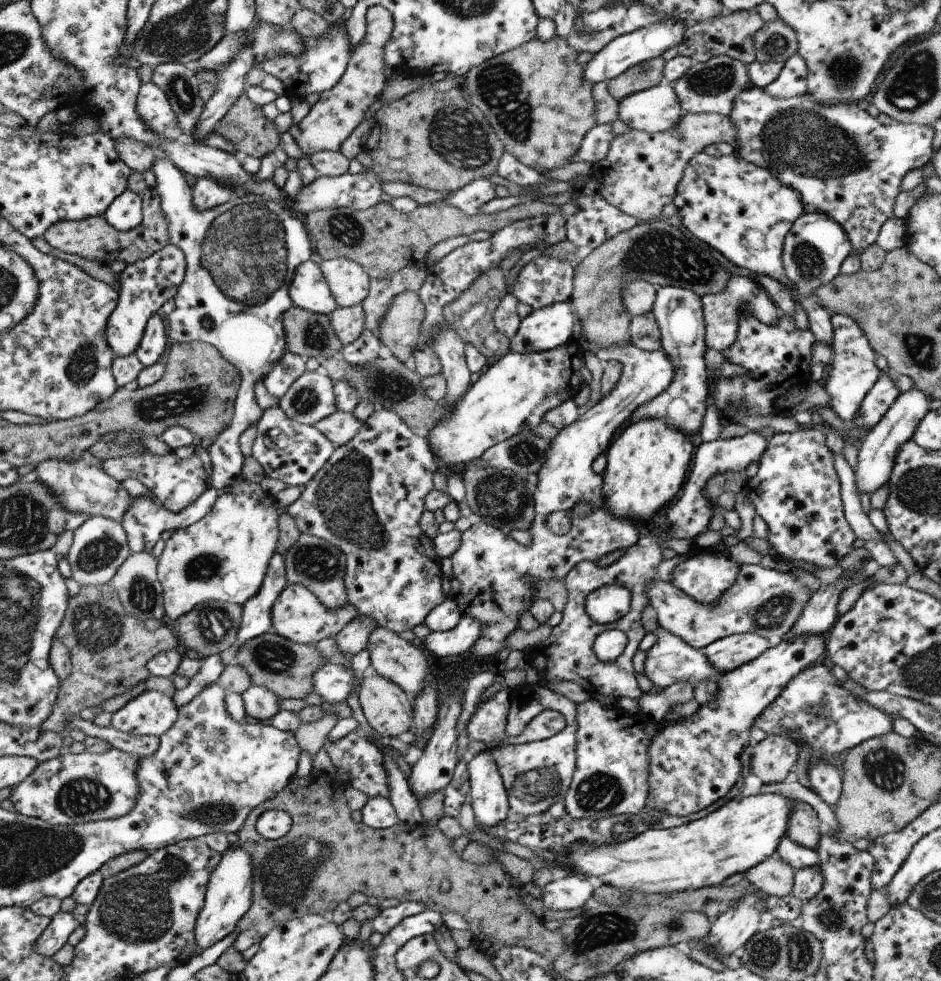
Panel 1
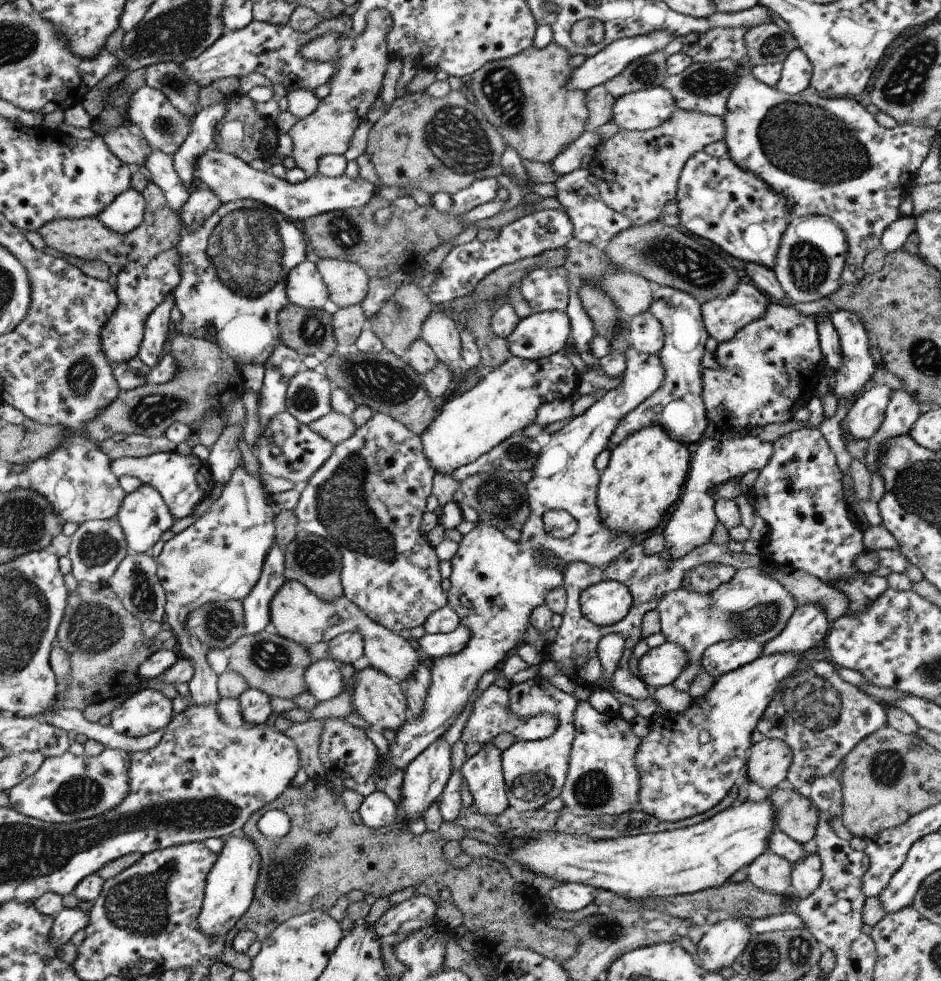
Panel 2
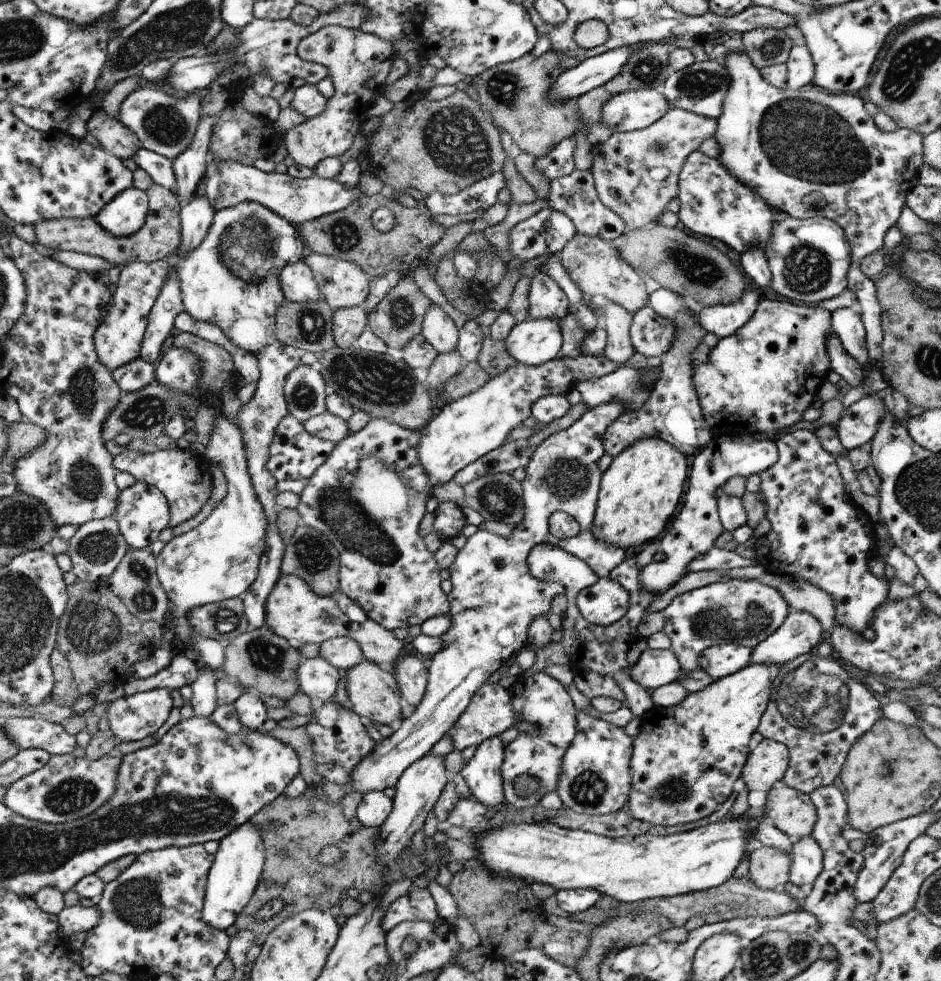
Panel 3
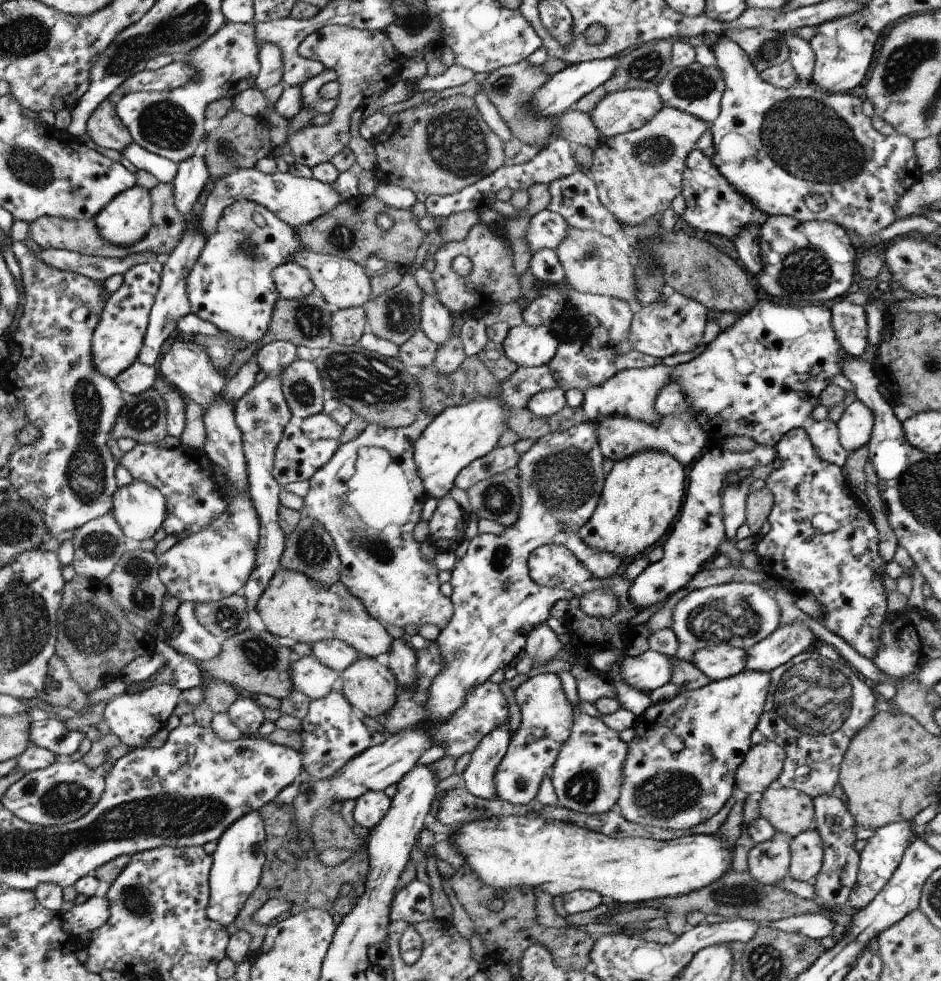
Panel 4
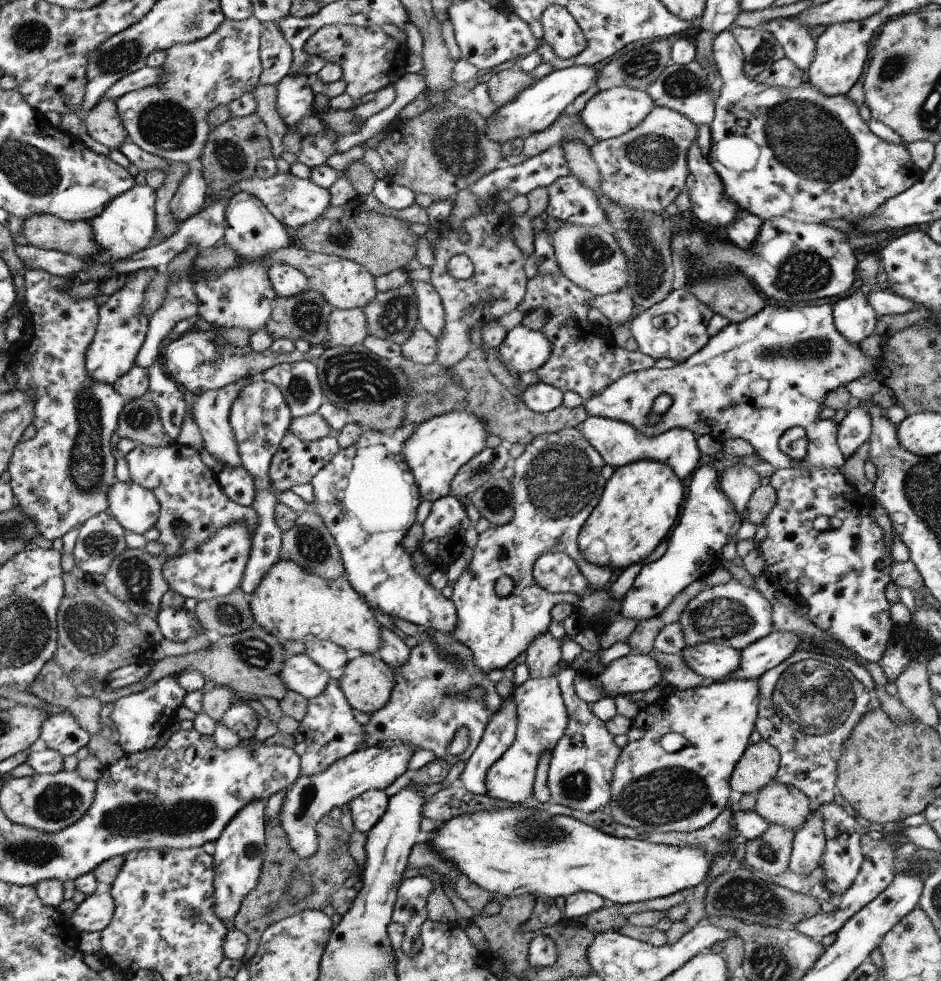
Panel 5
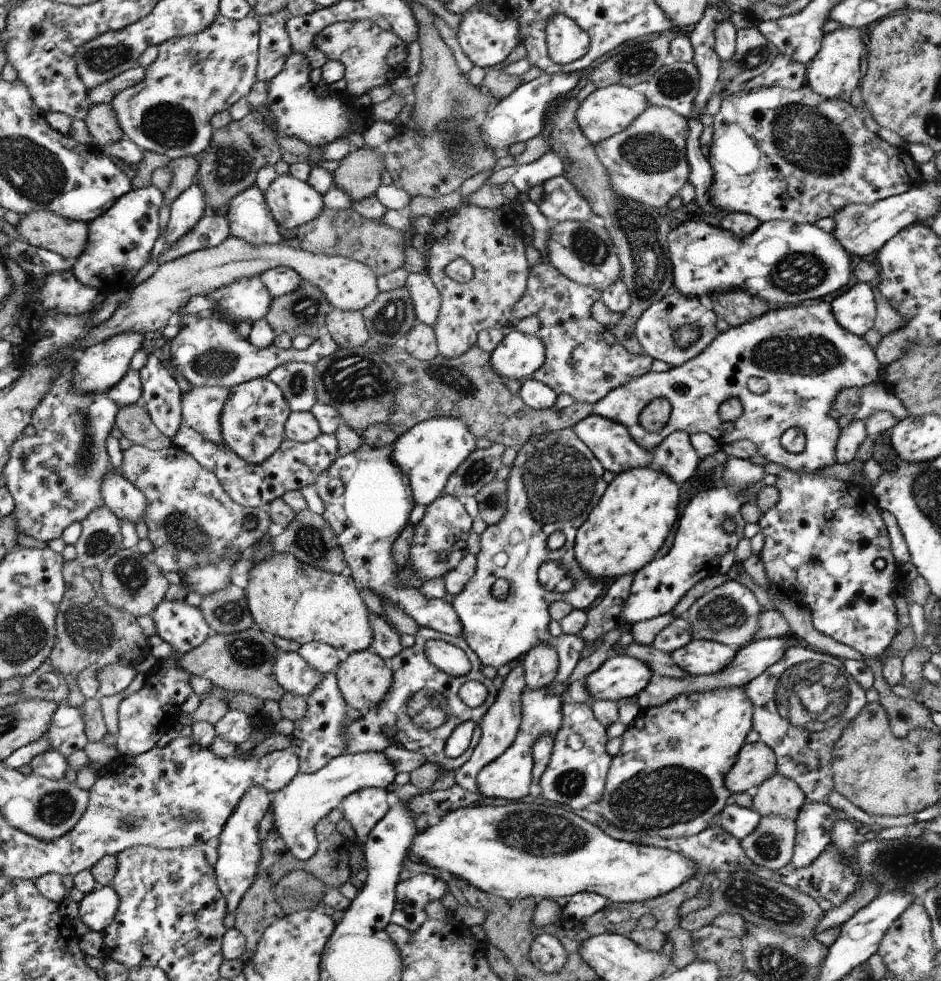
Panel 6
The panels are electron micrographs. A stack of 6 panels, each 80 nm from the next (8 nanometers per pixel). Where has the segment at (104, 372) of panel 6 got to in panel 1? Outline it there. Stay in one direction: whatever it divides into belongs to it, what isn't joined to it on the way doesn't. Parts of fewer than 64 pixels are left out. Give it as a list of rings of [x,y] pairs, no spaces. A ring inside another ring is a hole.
[[[168,244],[148,258],[128,264],[117,276],[117,285],[120,289],[119,306],[108,321],[107,328],[108,342],[111,343],[112,352],[117,357],[135,354],[143,340],[147,322],[154,313],[160,313],[159,309],[166,301],[176,295],[177,288],[185,276],[185,267],[186,260],[182,250]]]

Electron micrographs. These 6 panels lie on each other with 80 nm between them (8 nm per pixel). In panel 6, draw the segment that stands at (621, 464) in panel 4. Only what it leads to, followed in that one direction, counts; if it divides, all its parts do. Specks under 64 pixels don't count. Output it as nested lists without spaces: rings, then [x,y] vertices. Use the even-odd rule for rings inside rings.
[[[651,468],[624,471],[607,485],[603,500],[595,506],[575,537],[575,557],[593,579],[636,574],[651,563],[679,520],[679,485]]]

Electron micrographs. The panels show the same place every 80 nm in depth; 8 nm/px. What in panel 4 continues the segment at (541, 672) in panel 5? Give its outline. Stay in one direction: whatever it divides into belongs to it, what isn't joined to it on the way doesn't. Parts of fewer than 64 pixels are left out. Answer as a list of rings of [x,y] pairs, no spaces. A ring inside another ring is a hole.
[[[544,623],[532,629],[530,636],[527,638],[527,646],[524,652],[533,660],[533,666],[538,667],[558,658],[563,651],[563,647],[557,634]]]

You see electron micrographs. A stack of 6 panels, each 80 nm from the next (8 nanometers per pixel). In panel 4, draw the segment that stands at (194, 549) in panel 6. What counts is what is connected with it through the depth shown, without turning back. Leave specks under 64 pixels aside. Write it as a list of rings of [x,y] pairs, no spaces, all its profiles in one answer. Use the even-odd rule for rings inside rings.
[[[173,442],[164,448],[158,445],[136,443],[120,459],[120,464],[130,472],[134,481],[144,481],[156,487],[167,499],[167,516],[162,528],[168,535],[188,538],[211,525],[227,508],[225,496],[220,494],[221,484],[216,484],[212,464],[203,449]]]

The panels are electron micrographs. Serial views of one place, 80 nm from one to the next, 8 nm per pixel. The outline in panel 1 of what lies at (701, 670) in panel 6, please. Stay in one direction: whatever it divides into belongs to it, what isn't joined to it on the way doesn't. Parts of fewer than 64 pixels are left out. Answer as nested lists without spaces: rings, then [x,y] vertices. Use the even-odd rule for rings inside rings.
[[[742,633],[714,641],[701,651],[717,672],[724,674],[748,664],[770,647],[767,638],[757,634]]]

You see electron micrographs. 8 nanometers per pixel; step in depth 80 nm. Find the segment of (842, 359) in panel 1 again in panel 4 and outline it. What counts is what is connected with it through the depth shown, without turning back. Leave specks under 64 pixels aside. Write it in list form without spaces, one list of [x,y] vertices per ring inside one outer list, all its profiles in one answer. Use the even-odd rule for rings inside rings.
[[[840,298],[831,307],[831,323],[849,356],[860,358],[869,343],[865,306]]]

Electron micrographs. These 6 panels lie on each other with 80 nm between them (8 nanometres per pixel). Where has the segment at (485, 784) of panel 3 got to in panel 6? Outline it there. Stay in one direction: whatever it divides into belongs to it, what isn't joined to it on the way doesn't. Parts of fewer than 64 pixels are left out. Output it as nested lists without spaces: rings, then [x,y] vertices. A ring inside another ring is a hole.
[[[522,666],[511,669],[503,682],[502,688],[497,690],[496,700],[479,722],[481,737],[476,748],[473,748],[472,756],[454,771],[456,784],[467,791],[479,792],[478,776],[480,772],[492,761],[502,756],[505,750],[510,749],[519,734],[518,726],[521,725],[520,718],[523,718],[522,690],[527,686],[524,675]]]

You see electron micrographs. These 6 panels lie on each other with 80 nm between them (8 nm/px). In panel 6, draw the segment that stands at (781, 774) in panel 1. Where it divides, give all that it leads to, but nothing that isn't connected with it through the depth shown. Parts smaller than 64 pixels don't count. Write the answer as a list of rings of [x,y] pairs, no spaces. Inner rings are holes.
[[[762,741],[744,743],[736,762],[726,773],[724,784],[731,793],[741,793],[762,784],[777,772],[776,755]]]

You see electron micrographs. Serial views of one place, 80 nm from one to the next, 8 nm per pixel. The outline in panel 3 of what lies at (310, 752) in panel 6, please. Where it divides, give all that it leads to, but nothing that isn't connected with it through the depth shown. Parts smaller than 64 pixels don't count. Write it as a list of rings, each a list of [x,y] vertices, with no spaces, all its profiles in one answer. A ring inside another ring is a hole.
[[[334,699],[324,701],[321,708],[311,712],[312,718],[305,725],[313,744],[313,761],[321,778],[349,786],[349,776],[354,767],[375,749],[378,742],[373,741],[366,727],[351,707],[336,703]]]

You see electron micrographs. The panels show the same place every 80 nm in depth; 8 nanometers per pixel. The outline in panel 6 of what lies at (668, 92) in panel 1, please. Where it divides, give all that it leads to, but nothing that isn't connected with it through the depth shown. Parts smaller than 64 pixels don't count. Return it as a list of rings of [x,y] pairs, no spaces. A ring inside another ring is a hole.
[[[610,85],[591,92],[580,104],[576,113],[578,126],[592,144],[606,140],[628,128],[649,105],[640,92],[626,85]]]

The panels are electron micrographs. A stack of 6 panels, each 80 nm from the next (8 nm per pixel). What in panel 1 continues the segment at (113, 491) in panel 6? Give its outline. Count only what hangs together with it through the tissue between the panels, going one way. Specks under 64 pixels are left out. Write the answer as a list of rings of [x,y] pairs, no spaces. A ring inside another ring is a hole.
[[[212,487],[205,490],[192,504],[180,512],[169,511],[162,504],[156,504],[150,497],[140,496],[134,498],[131,507],[123,514],[120,520],[121,527],[126,531],[127,541],[133,553],[150,553],[154,544],[161,539],[163,532],[174,532],[176,529],[186,528],[208,514],[212,510],[220,491]]]

